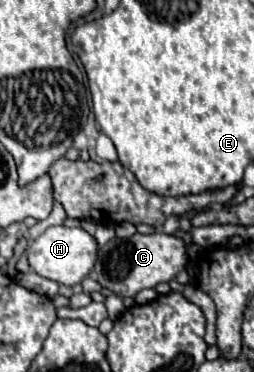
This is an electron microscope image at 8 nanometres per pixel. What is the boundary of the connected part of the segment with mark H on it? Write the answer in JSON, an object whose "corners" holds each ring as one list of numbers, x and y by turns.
{"corners":[[50,226,42,236,38,236,26,250,30,268,58,284,74,286,80,284,94,268,98,258,98,242,82,228,68,228,68,226]]}

